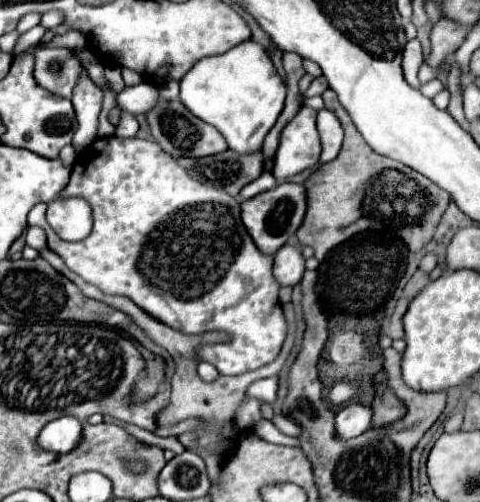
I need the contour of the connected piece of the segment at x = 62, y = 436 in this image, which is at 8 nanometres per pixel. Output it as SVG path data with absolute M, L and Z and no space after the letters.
M63 416L49 422L41 430L37 442L46 451L65 454L75 449L79 438L81 438L81 424L73 416Z

